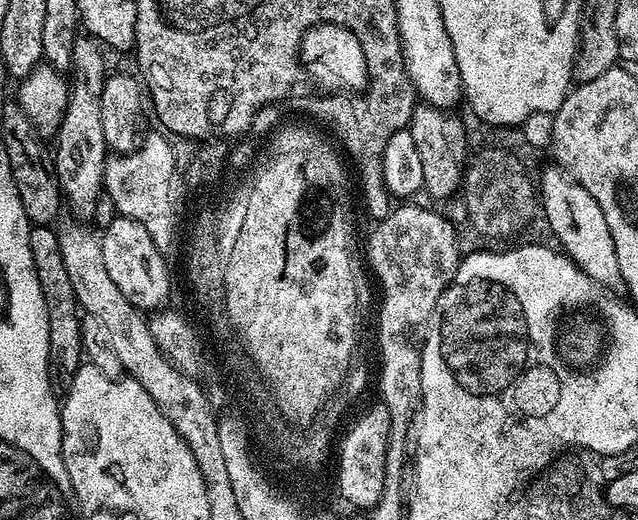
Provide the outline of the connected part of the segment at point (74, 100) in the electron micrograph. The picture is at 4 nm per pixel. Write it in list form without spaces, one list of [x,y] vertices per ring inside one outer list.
[[[79,35],[75,40],[73,55],[71,56],[71,67],[69,70],[69,92],[67,95],[67,106],[65,115],[59,124],[59,131],[54,138],[55,161],[53,157],[53,172],[55,180],[59,182],[59,192],[62,200],[71,208],[72,218],[80,222],[90,222],[90,217],[94,215],[95,208],[99,205],[99,196],[104,196],[103,173],[107,170],[109,160],[109,150],[105,139],[105,127],[101,127],[101,91],[105,80],[103,73],[103,53],[100,42],[87,35]]]

